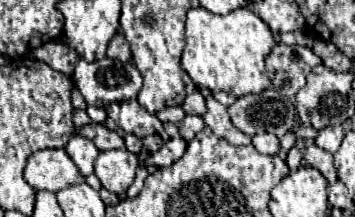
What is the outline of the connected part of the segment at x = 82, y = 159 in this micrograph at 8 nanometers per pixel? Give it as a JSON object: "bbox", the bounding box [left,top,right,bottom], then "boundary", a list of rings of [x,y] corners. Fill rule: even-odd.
{"bbox":[66,134,100,178],"boundary":[[[74,134],[70,140],[68,140],[68,144],[66,144],[66,154],[74,160],[74,164],[78,166],[78,170],[80,170],[80,174],[84,176],[84,178],[88,178],[92,172],[94,172],[94,160],[96,160],[96,156],[100,154],[98,150],[96,150],[96,146],[90,142],[90,140],[86,140],[86,138],[82,138],[82,136],[78,136],[78,134]]]}

